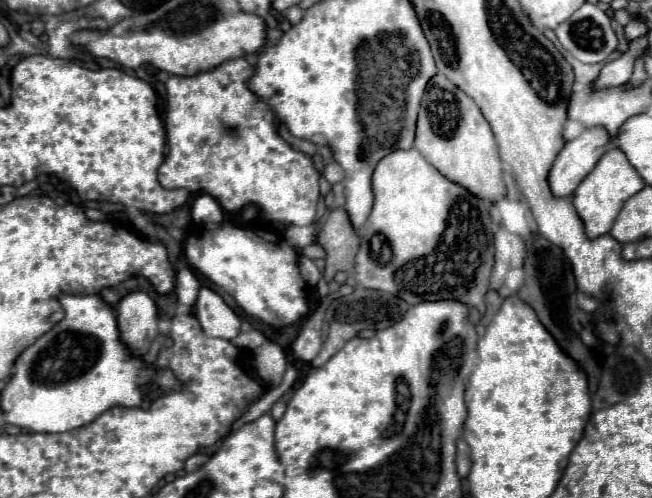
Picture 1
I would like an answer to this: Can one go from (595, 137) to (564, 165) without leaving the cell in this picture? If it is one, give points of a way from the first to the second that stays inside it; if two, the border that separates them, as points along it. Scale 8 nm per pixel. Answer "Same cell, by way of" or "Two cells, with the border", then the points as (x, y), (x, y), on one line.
Same cell, by way of (578, 145)

